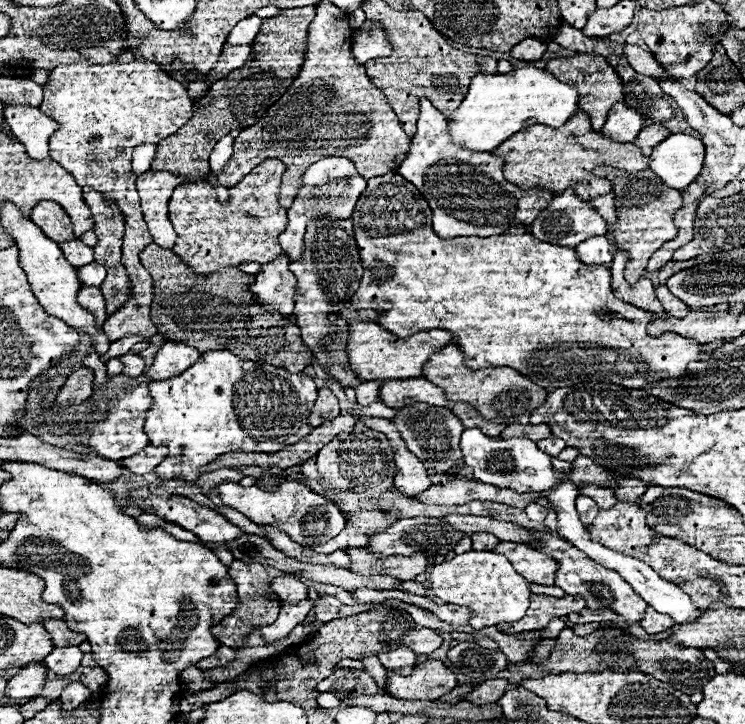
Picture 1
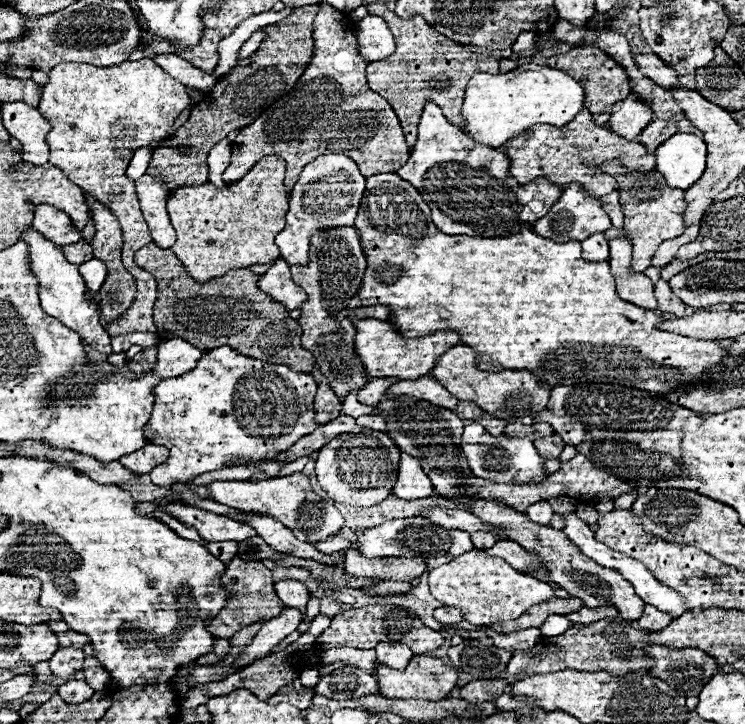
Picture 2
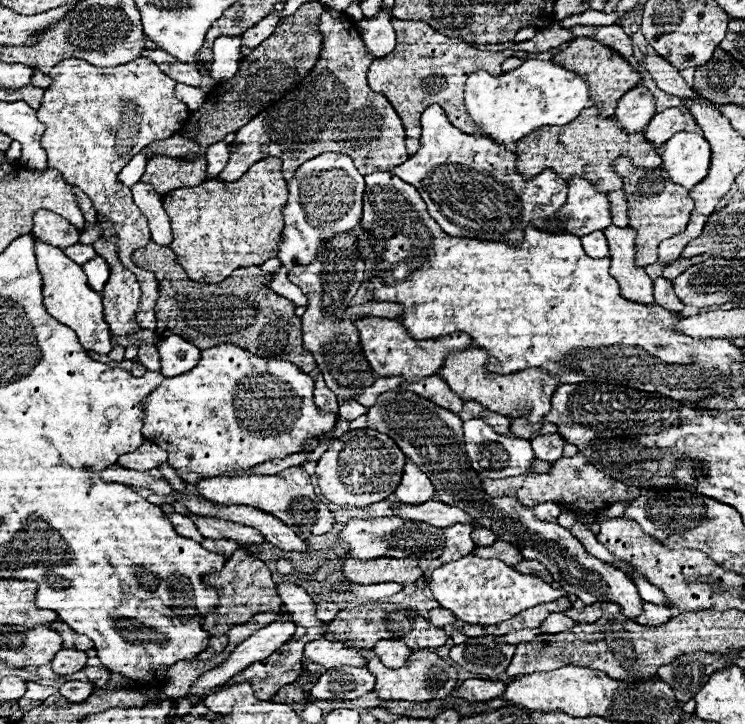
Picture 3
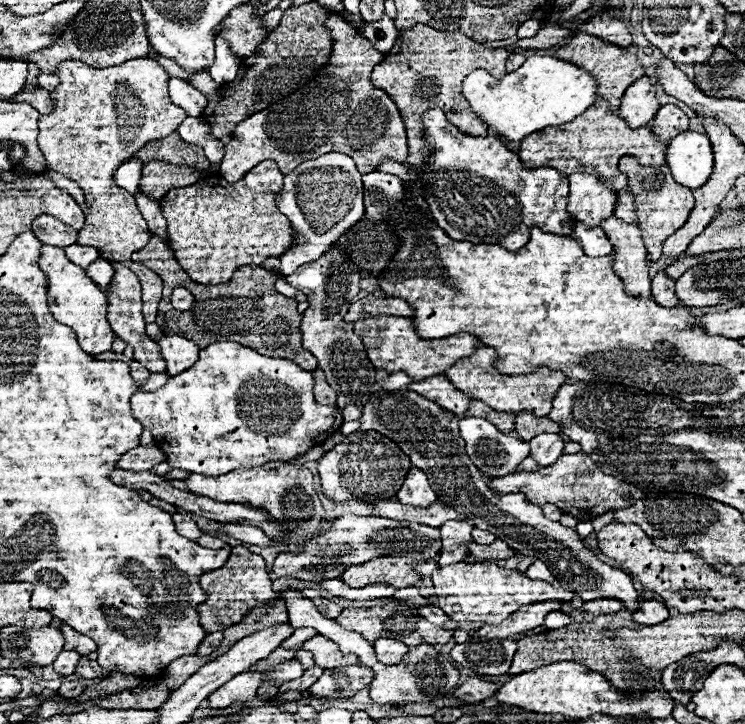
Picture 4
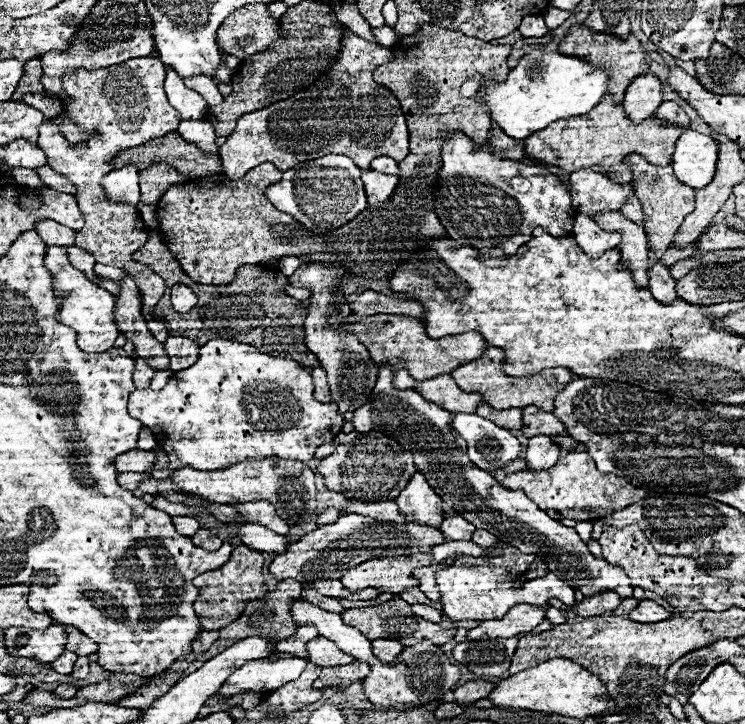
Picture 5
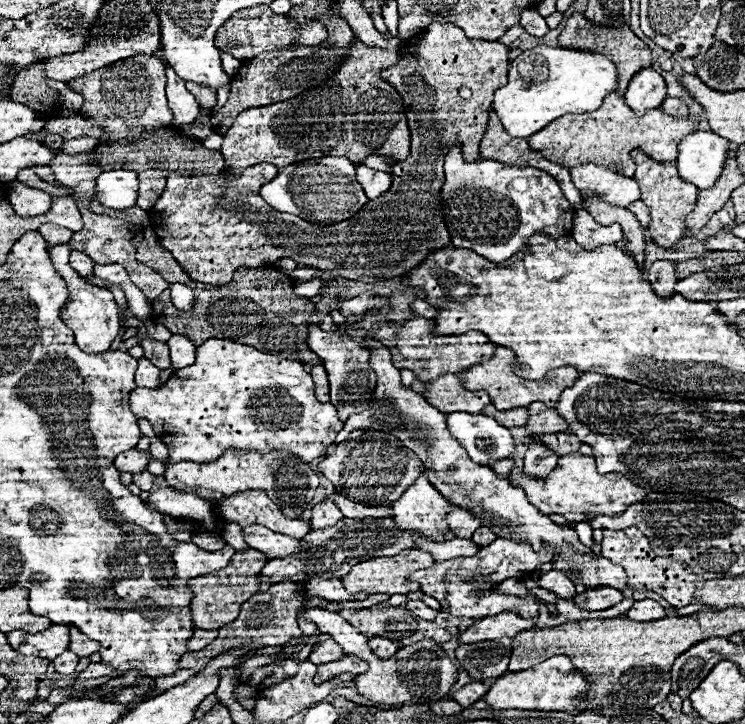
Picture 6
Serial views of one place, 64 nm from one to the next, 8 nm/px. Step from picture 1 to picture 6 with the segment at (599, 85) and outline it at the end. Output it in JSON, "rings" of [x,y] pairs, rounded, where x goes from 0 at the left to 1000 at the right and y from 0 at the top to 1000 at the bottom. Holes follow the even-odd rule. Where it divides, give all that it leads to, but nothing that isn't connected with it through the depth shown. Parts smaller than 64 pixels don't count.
{"rings":[[[770,19],[768,25],[762,25],[760,39],[754,41],[749,61],[754,66],[765,66],[765,69],[792,69],[792,72],[803,72],[803,75],[813,75],[830,99],[830,113],[827,113],[827,127],[835,133],[840,127],[843,113],[848,110],[848,105],[864,94],[870,94],[875,88],[875,77],[870,64],[846,41],[846,39],[813,39],[813,36],[797,36],[795,30],[789,30],[781,19]]]}

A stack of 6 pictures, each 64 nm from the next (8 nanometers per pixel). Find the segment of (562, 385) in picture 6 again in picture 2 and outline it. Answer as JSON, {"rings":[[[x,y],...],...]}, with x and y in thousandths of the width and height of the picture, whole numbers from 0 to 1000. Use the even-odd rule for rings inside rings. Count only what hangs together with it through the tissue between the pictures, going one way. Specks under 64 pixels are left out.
{"rings":[[[609,478],[599,483],[591,494],[585,494],[583,508],[577,511],[577,522],[593,528],[593,533],[615,552],[636,555],[644,566],[660,572],[663,577],[685,583],[714,586],[717,572],[725,569],[736,558],[736,547],[741,533],[722,525],[711,511],[674,511],[674,514],[650,514],[636,508],[639,489],[628,478]]]}

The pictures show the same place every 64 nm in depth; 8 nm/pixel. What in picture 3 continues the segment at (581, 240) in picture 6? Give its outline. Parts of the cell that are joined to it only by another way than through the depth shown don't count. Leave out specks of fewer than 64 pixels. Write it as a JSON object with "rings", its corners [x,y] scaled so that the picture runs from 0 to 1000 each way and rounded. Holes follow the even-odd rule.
{"rings":[[[795,320],[789,326],[781,326],[781,340],[787,354],[792,356],[813,356],[819,351],[811,320]]]}

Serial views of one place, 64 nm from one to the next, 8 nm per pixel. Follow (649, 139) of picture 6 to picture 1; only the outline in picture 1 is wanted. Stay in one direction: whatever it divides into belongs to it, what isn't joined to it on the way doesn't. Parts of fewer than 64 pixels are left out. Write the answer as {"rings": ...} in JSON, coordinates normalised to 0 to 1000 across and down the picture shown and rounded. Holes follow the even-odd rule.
{"rings":[[[776,155],[765,160],[765,169],[760,169],[752,177],[736,177],[736,174],[711,174],[709,180],[701,180],[690,188],[685,188],[679,196],[674,196],[674,202],[668,202],[663,207],[666,215],[671,215],[677,221],[677,246],[698,260],[733,260],[744,268],[754,268],[760,260],[768,257],[768,251],[781,251],[787,246],[797,246],[795,235],[800,229],[824,229],[830,235],[838,238],[859,238],[859,235],[870,235],[870,215],[862,215],[859,204],[854,204],[848,196],[821,196],[819,191],[808,188],[805,182],[797,182],[792,177],[792,163],[787,155]]]}

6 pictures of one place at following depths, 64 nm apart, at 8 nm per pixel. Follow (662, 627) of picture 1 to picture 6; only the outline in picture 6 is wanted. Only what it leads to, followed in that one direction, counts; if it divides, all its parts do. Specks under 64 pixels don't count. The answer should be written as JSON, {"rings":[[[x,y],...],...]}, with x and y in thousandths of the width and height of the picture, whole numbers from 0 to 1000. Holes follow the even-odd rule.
{"rings":[[[856,829],[851,837],[840,845],[840,854],[851,854],[854,859],[872,859],[883,854],[894,854],[894,843],[881,829]]]}

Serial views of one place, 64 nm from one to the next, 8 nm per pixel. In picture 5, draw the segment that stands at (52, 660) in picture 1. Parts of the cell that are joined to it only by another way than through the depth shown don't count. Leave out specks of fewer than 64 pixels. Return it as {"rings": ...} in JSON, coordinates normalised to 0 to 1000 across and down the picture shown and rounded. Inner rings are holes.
{"rings":[[[86,898],[72,914],[70,914],[70,923],[81,931],[97,931],[97,923],[99,923],[99,914],[102,914],[102,903],[99,901],[91,901]]]}

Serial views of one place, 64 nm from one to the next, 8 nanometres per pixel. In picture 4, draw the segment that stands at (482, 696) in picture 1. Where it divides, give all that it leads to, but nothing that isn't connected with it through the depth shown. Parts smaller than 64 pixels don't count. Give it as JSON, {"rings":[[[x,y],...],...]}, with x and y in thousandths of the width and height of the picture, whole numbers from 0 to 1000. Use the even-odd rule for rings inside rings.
{"rings":[[[628,936],[617,950],[612,950],[609,961],[623,970],[647,970],[658,961],[663,961],[671,953],[671,945],[650,942],[644,936]]]}

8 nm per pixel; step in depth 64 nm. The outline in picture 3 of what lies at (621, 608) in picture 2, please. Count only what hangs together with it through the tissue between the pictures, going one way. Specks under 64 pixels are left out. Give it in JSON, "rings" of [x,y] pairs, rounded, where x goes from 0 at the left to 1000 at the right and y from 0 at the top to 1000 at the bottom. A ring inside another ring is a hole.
{"rings":[[[550,544],[550,552],[505,552],[499,564],[494,564],[494,591],[513,594],[513,599],[521,599],[529,605],[529,610],[537,616],[537,622],[553,633],[580,663],[585,685],[604,696],[626,704],[639,724],[647,729],[660,732],[671,746],[679,746],[695,760],[701,760],[701,768],[706,773],[725,773],[741,798],[752,804],[752,809],[762,818],[776,823],[784,834],[797,831],[827,831],[840,854],[856,854],[862,845],[862,826],[856,826],[854,809],[846,804],[846,798],[824,785],[803,776],[803,771],[792,771],[787,760],[781,760],[781,751],[754,727],[746,721],[728,721],[719,718],[711,702],[701,702],[693,688],[687,685],[671,685],[658,688],[644,677],[642,655],[634,649],[626,624],[623,624],[623,605],[620,605],[620,580],[615,572],[591,564],[580,558],[572,550],[564,550],[558,544]]]}

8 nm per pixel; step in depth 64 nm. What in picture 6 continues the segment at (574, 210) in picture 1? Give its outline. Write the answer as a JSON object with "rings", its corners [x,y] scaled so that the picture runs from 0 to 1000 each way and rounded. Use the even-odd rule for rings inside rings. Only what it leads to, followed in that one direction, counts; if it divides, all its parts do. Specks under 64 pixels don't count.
{"rings":[[[781,227],[765,232],[768,251],[779,262],[781,273],[789,268],[805,271],[811,279],[821,285],[840,287],[846,279],[859,273],[859,260],[851,246],[838,246],[813,229]]]}

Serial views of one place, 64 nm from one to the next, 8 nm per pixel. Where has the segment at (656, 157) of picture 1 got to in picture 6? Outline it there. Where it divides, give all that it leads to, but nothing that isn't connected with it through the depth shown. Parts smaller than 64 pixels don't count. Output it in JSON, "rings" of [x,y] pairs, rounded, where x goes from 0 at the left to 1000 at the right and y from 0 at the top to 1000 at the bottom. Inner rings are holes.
{"rings":[[[929,182],[910,199],[910,240],[937,262],[958,257],[969,238],[977,193],[958,182]]]}

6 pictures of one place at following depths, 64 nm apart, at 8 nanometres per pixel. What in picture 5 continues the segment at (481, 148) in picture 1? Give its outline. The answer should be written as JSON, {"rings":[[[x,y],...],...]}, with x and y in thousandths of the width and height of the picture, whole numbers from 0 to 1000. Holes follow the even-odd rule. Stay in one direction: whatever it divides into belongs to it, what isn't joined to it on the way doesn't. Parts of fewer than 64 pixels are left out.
{"rings":[[[714,69],[711,75],[703,75],[695,91],[682,102],[679,113],[652,116],[650,146],[671,180],[690,193],[703,193],[746,166],[762,166],[792,155],[803,141],[808,141],[813,113],[816,105],[811,97],[803,97],[779,80]],[[636,102],[631,110],[626,110],[620,116],[617,130],[626,135],[642,135],[644,133],[644,102]]]}

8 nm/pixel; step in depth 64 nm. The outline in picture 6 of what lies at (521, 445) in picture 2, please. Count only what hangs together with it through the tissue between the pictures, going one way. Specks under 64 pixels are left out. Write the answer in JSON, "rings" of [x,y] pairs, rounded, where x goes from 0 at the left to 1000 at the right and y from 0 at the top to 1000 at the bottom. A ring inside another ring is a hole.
{"rings":[[[601,572],[601,591],[607,602],[620,610],[628,630],[647,644],[660,644],[666,635],[687,633],[693,624],[693,608],[685,594],[658,575]]]}

